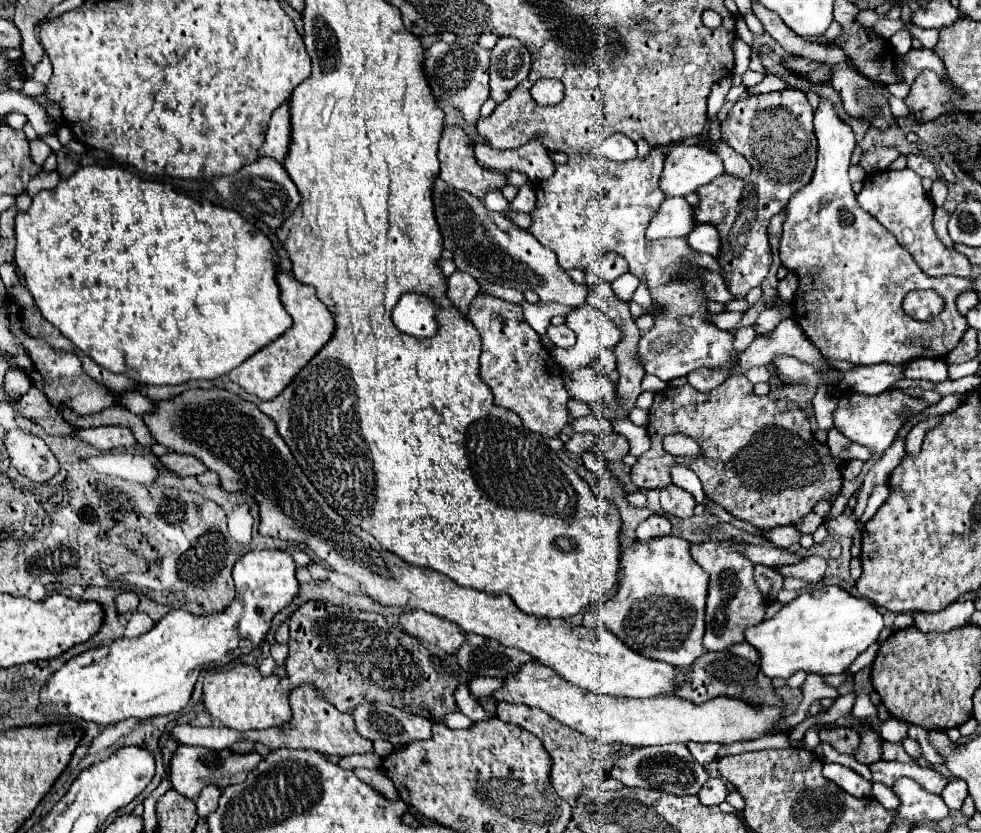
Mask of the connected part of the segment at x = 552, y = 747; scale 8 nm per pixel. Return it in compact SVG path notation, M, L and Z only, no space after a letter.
M500 702L498 704L498 712L496 716L504 722L510 724L518 724L524 730L530 730L534 736L538 736L546 748L546 752L552 758L552 766L550 766L550 786L570 804L576 802L576 796L580 794L582 788L586 786L598 786L600 784L600 776L606 776L612 766L614 760L618 756L624 756L630 746L624 744L606 744L606 746L598 746L596 740L588 740L588 736L568 728L566 724L560 724L558 720L552 720L552 716L548 716L548 712L540 712L540 708L532 708L532 706L524 706L524 704L508 704L508 702Z

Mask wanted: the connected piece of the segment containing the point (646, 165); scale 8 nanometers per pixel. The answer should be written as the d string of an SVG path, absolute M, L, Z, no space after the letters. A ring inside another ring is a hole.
M652 148L644 160L634 158L628 162L610 162L592 154L570 154L566 166L556 166L552 178L536 186L536 208L530 212L534 218L530 232L558 256L562 270L584 270L596 256L616 252L628 262L630 274L640 278L640 282L646 280L648 292L654 304L658 304L658 312L652 314L652 330L642 334L638 342L638 354L648 374L668 382L702 366L734 370L744 352L734 348L736 336L730 330L720 330L708 320L710 298L704 292L704 276L700 266L686 258L696 250L688 246L686 238L646 238L650 220L666 200L664 192L660 192L662 168L662 148Z

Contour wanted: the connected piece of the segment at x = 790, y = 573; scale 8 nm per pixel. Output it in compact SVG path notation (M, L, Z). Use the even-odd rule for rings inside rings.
M808 556L804 562L800 564L784 564L784 566L776 566L774 568L782 578L800 578L800 580L806 580L810 584L818 582L824 572L826 572L826 558L822 556Z

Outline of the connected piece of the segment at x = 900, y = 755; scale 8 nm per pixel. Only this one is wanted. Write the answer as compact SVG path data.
M884 742L884 746L882 746L882 758L884 760L896 760L896 762L906 762L906 764L910 764L910 762L914 762L906 752L904 752L904 748L902 748L902 744L900 742Z

